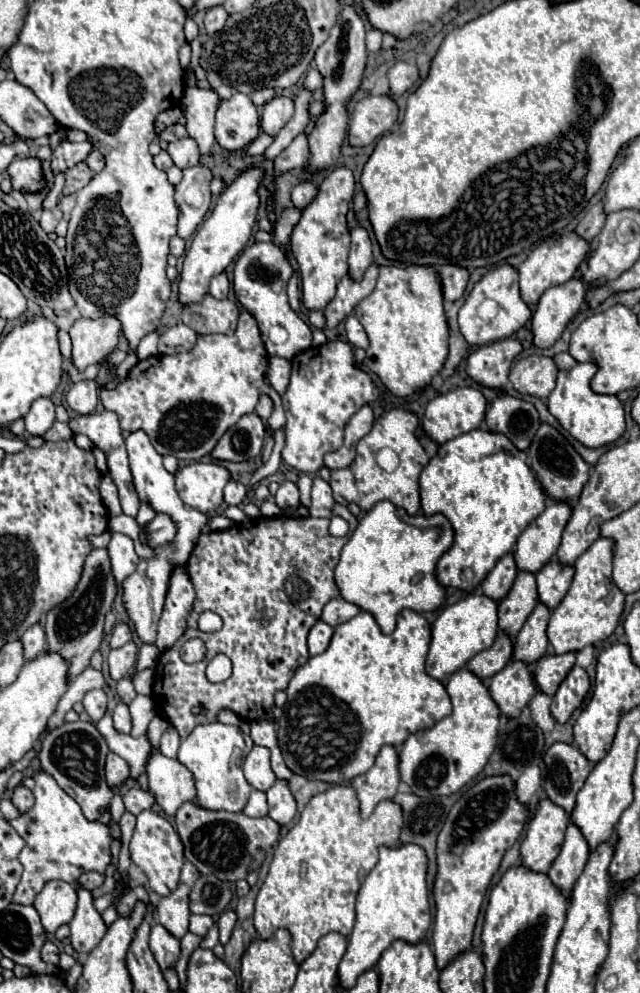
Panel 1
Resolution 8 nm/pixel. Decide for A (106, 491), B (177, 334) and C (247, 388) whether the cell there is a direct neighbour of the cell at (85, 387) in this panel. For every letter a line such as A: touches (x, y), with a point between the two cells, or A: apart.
A: apart
B: apart
C: touches (98, 396)

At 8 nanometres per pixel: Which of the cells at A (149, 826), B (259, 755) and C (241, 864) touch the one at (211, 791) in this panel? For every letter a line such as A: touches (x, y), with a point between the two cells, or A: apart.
A: apart
B: touches (242, 769)
C: touches (216, 809)

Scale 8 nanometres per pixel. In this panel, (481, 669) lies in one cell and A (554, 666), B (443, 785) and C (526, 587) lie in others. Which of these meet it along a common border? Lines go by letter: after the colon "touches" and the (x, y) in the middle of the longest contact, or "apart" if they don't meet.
A: apart
B: touches (475, 673)
C: touches (506, 633)

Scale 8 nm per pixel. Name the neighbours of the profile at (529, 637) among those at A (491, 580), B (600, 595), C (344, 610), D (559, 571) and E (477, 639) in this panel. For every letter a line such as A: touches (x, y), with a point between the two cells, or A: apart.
A: apart
B: touches (546, 631)
C: apart
D: touches (545, 604)
E: apart

